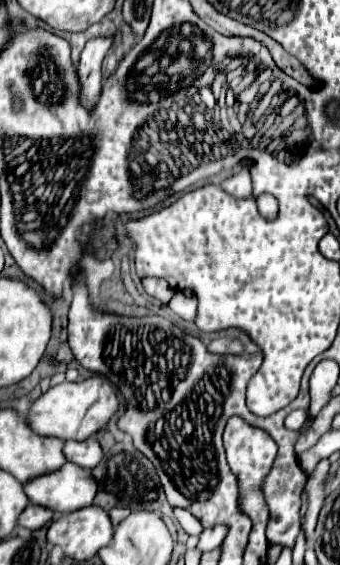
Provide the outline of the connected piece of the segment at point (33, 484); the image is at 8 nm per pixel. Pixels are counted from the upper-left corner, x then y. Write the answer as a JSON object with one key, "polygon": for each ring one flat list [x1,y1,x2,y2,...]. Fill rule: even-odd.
{"polygon":[[65,463,63,469,29,481,25,493,31,503,47,507,59,513,73,513,93,503,97,493,97,481,89,469,75,463]]}

